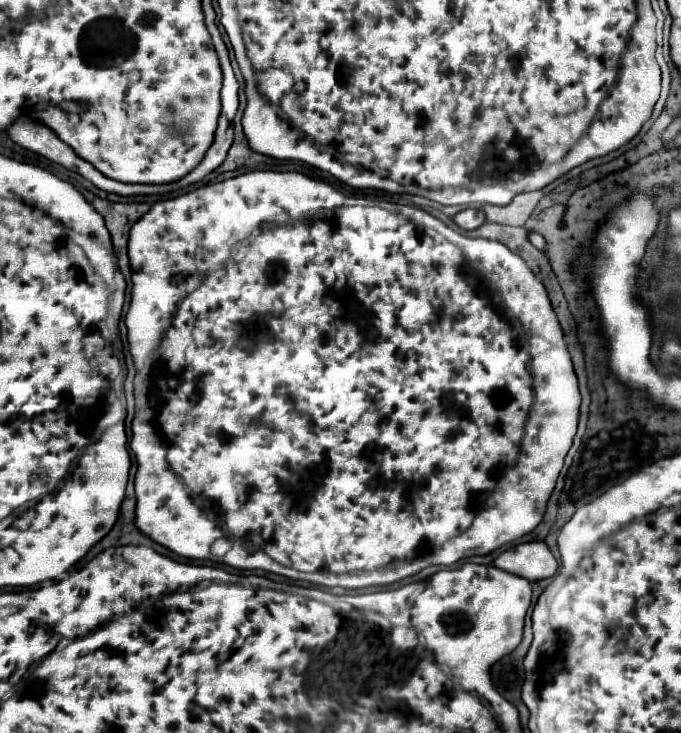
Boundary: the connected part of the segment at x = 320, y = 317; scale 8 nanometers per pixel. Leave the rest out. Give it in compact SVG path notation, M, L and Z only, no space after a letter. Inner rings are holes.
M253 170L250 173L244 173L244 175L238 175L238 177L230 177L226 181L220 181L220 183L214 183L214 185L204 185L200 189L194 189L190 193L184 193L176 199L168 199L168 201L158 201L140 221L136 221L136 225L132 227L132 233L130 233L130 239L128 239L128 259L132 261L132 265L138 265L132 269L132 299L130 299L130 309L124 317L124 323L128 327L128 343L130 343L130 353L134 357L134 365L136 369L142 369L144 361L148 359L148 355L156 349L156 359L158 363L162 363L162 367L166 367L168 371L168 377L166 377L166 387L164 387L164 393L160 393L160 409L156 413L156 417L152 419L152 427L164 437L166 441L166 449L168 449L168 461L166 461L166 451L164 451L164 441L160 441L160 435L146 423L146 421L140 421L138 415L132 422L132 431L134 431L134 437L130 441L130 447L132 451L136 453L136 461L138 461L138 471L136 471L136 479L134 479L134 485L136 485L136 527L148 535L152 541L164 545L166 549L186 557L186 559L210 559L210 561L216 561L216 563L226 563L234 569L260 569L260 571L268 571L268 573L276 573L276 575L282 575L292 580L304 580L312 581L314 585L324 585L324 587L344 587L344 589L362 589L362 587L372 587L372 585L390 585L419 572L419 559L418 555L422 553L430 553L430 551L438 551L436 557L434 557L434 565L454 565L456 561L460 559L468 559L468 557L474 557L474 555L488 555L492 551L496 551L498 547L510 543L510 541L516 541L520 537L524 537L526 533L530 533L544 517L544 511L546 511L546 503L554 491L554 485L556 485L556 479L560 475L560 469L564 465L564 457L572 445L572 437L576 435L576 425L578 425L578 409L580 409L580 393L578 393L578 381L576 381L576 373L574 373L574 367L572 367L572 359L570 359L570 353L566 349L566 343L564 343L564 337L562 337L562 329L558 325L558 319L556 319L556 313L552 311L552 305L550 305L550 299L548 299L548 293L544 289L544 285L540 283L540 279L528 269L528 265L516 257L516 253L508 251L506 245L500 245L496 241L488 241L488 239L472 239L458 229L446 227L440 219L435 218L430 213L423 209L418 208L417 220L410 221L408 217L400 215L400 213L388 213L384 211L385 207L382 201L372 200L368 198L355 198L348 199L344 197L342 193L338 193L336 189L332 189L330 185L326 183L320 183L320 181L314 181L310 177L298 171L272 171L272 170ZM480 282L486 282L490 287L500 291L502 295L502 301L504 301L504 307L506 310L498 311L490 301L484 301L480 295L478 295L478 286ZM508 311L512 315L504 317L504 312ZM504 461L504 470L501 477L496 479L496 471L498 471L498 465ZM180 475L182 481L190 487L190 491L200 497L208 509L212 509L220 523L224 525L226 533L236 537L236 539L246 539L252 547L256 549L248 549L244 545L238 545L234 543L234 547L222 555L222 557L214 557L210 553L210 545L214 539L218 537L224 537L222 529L212 523L212 521L206 517L206 513L192 501L188 489L182 485L182 481L176 477ZM317 571L330 571L330 573L344 573L344 575L336 575L336 577L326 577L326 575L320 575L315 573Z

